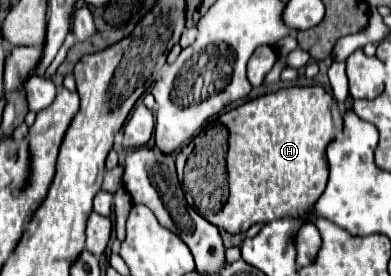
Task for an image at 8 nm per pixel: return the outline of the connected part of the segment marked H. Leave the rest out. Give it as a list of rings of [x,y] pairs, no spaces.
[[[292,87],[292,89],[282,89],[258,99],[252,99],[232,111],[228,111],[226,115],[220,117],[220,123],[224,123],[224,127],[228,127],[228,187],[230,187],[230,195],[226,205],[212,215],[210,223],[214,223],[220,229],[226,229],[228,233],[246,233],[252,225],[256,223],[270,223],[274,219],[286,217],[286,215],[300,215],[306,213],[318,199],[318,195],[324,191],[326,187],[326,179],[328,179],[328,165],[326,165],[326,145],[338,137],[342,133],[342,117],[338,113],[338,103],[334,101],[334,97],[330,97],[322,87]]]

